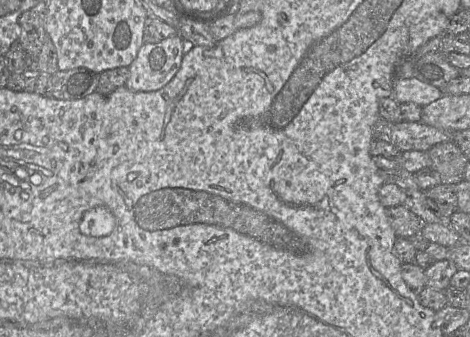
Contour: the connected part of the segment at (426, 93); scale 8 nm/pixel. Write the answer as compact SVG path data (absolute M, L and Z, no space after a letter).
M415 78L396 79L393 84L392 97L399 103L415 103L425 107L440 99L443 91L435 86L423 83Z

